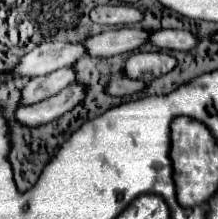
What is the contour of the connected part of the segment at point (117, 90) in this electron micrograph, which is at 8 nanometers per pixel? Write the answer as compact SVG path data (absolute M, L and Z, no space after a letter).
M114 75L114 77L108 81L108 85L106 85L104 91L106 91L108 95L124 97L124 95L132 95L132 93L144 89L144 85L146 85L146 83L142 83L142 81L128 81L128 79L122 77L122 75Z

